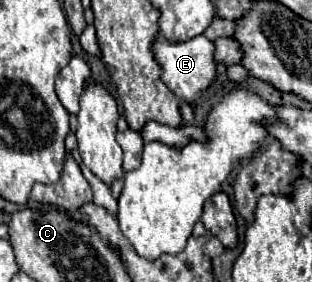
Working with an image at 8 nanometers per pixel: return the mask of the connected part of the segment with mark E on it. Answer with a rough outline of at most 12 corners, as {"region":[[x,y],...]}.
{"region":[[153,41],[163,83],[195,105],[215,79],[215,45]]}

